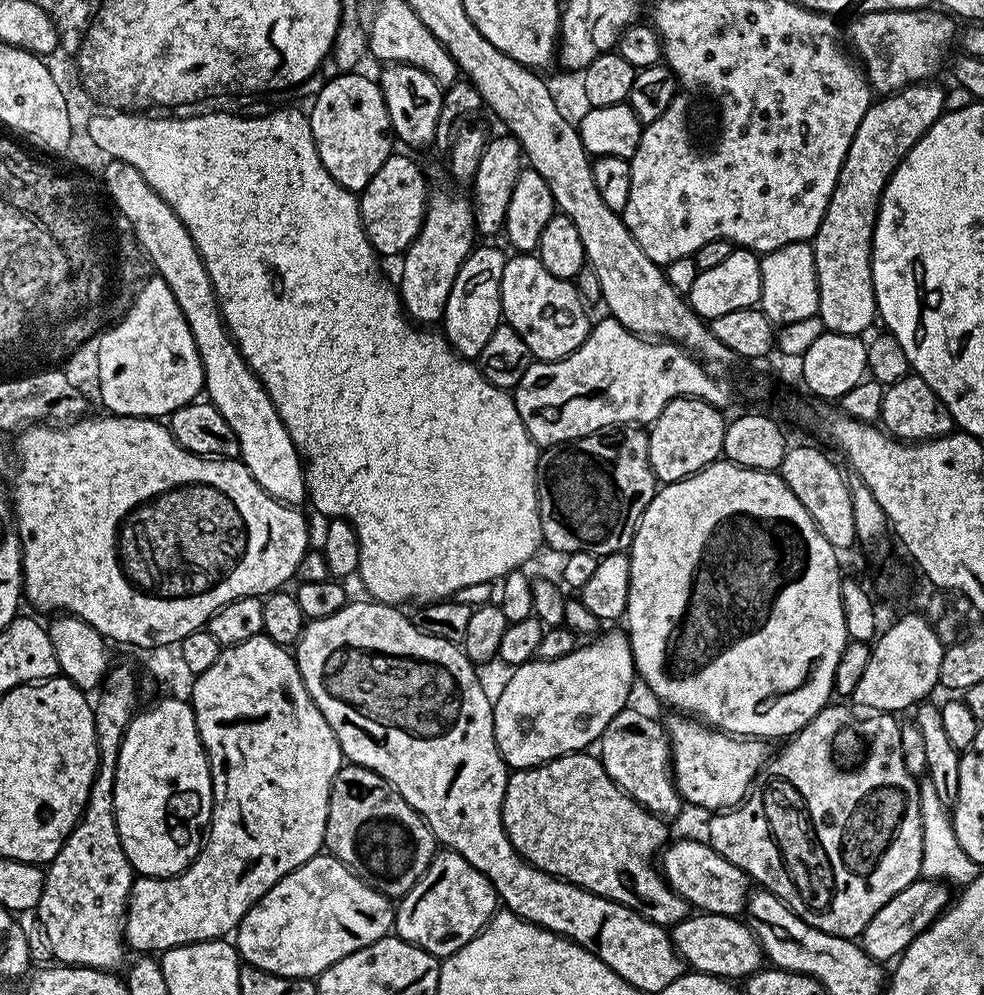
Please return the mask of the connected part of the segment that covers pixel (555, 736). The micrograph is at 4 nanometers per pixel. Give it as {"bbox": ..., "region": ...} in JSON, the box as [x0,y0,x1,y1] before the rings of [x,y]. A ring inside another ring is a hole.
{"bbox":[492,626,638,769],"region":[[[563,626],[545,627],[542,642],[538,642],[536,651],[539,658],[533,658],[527,664],[515,665],[511,669],[512,677],[505,682],[500,697],[495,697],[492,706],[494,738],[509,769],[535,768],[537,764],[566,756],[570,752],[591,749],[599,741],[606,726],[610,726],[612,719],[623,708],[629,707],[628,695],[632,692],[632,683],[637,683],[638,680],[632,647],[623,631],[606,632],[596,638],[601,640],[593,639],[588,642],[593,644],[588,644],[585,648],[576,648],[577,633]]]}

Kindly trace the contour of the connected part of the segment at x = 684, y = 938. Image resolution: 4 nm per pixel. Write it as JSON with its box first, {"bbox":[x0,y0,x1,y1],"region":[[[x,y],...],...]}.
{"bbox":[670,912,762,978],"region":[[[713,912],[692,914],[687,920],[677,924],[670,932],[676,953],[684,959],[691,971],[705,972],[721,978],[747,978],[762,967],[760,943],[752,929],[743,919],[734,916],[719,916]]]}

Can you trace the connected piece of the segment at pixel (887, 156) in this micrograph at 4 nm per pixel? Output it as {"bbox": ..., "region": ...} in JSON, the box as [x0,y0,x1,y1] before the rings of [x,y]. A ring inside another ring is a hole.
{"bbox":[810,82,945,337],"region":[[[937,82],[908,84],[897,92],[873,99],[862,114],[854,142],[842,162],[834,194],[826,214],[810,243],[814,254],[818,282],[818,315],[824,331],[863,337],[864,331],[877,319],[874,278],[872,277],[872,239],[876,212],[892,171],[904,161],[914,142],[944,115],[945,85]]]}

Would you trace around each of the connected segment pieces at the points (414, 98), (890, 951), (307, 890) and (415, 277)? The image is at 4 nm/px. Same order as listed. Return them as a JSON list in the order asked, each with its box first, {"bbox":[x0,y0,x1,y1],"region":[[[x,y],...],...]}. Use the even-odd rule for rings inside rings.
[{"bbox":[378,64,444,148],"region":[[[389,64],[381,69],[378,83],[384,95],[386,110],[390,114],[395,139],[412,148],[430,143],[440,128],[440,111],[444,101],[441,85],[430,78],[430,74],[409,64]]]},{"bbox":[862,878,950,962],"region":[[[921,878],[906,886],[906,890],[894,894],[894,898],[890,898],[890,902],[886,902],[886,906],[882,906],[882,910],[878,910],[878,914],[874,914],[874,918],[870,918],[870,922],[864,927],[862,933],[864,951],[881,962],[895,961],[901,952],[908,949],[910,942],[914,942],[918,934],[926,931],[948,907],[950,903],[948,892],[949,885],[938,880]]]},{"bbox":[234,854,394,977],"region":[[[327,854],[311,856],[302,866],[286,874],[240,920],[234,943],[244,964],[275,976],[319,977],[331,964],[362,946],[370,946],[394,928],[394,904],[389,897],[362,882],[342,862]]]},{"bbox":[398,196,477,326],"region":[[[452,196],[449,200],[429,199],[420,232],[402,257],[404,265],[398,279],[400,303],[408,319],[417,325],[436,326],[443,321],[446,298],[450,298],[454,278],[458,278],[462,262],[466,262],[477,243],[476,213],[473,205],[465,200],[460,196]]]}]

